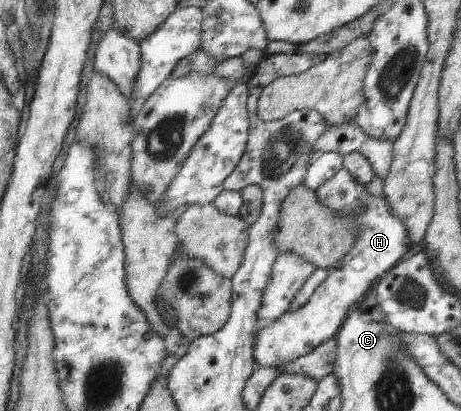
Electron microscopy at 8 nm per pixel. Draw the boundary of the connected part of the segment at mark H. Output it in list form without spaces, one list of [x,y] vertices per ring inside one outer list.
[[[343,168],[330,178],[317,190],[317,195],[327,207],[357,218],[357,242],[340,267],[328,269],[329,278],[314,292],[305,307],[289,311],[257,334],[254,354],[258,365],[278,368],[284,363],[301,359],[326,341],[336,338],[345,318],[353,310],[354,302],[370,288],[372,280],[382,276],[399,261],[398,258],[402,258],[404,252],[408,252],[407,232],[403,222],[391,213],[382,197],[367,194],[364,185],[358,184],[348,170]]]

